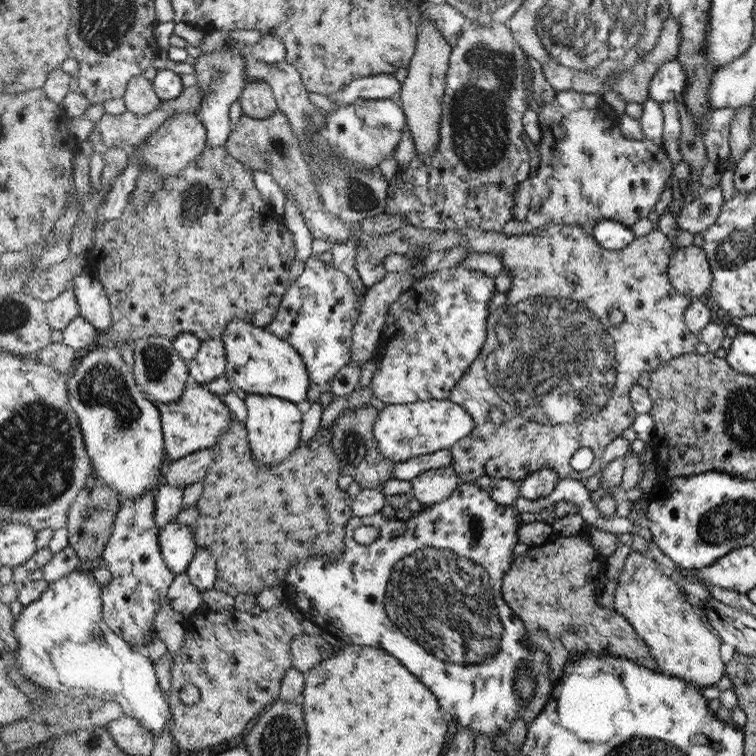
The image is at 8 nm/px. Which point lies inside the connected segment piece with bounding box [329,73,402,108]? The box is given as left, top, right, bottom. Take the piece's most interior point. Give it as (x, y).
(374, 87)

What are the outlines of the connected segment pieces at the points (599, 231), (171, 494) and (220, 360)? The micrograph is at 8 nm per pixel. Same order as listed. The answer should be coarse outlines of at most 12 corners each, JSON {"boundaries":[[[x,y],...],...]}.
{"boundaries":[[[602,219],[586,229],[608,250],[634,242],[630,227]],[[162,485],[156,520],[162,531],[185,509],[186,486]],[[224,338],[208,339],[190,362],[193,381],[228,372]]]}

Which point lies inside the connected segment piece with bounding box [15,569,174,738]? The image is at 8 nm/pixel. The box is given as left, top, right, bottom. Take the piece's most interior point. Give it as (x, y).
(67, 645)

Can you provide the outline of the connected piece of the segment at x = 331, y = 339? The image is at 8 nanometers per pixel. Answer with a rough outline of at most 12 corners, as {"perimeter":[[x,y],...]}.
{"perimeter":[[311,255],[268,330],[322,388],[351,362],[361,302]]}

